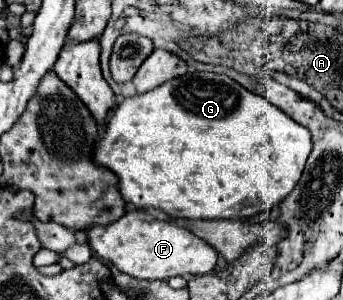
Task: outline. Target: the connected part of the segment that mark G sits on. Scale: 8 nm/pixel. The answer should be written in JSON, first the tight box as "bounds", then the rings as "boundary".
{"bounds":[93,72,313,220],"boundary":[[[187,72],[185,76],[173,78],[165,84],[161,84],[159,88],[147,92],[147,94],[137,94],[131,98],[125,98],[121,104],[115,106],[111,120],[107,122],[105,130],[101,132],[103,136],[97,140],[95,144],[95,152],[93,152],[93,160],[99,166],[105,166],[109,170],[113,170],[119,176],[119,190],[123,194],[123,198],[127,202],[133,202],[137,208],[157,208],[161,212],[165,212],[167,216],[175,216],[175,218],[191,218],[191,220],[211,220],[211,218],[249,218],[255,216],[257,212],[263,210],[271,210],[273,206],[277,206],[281,200],[285,200],[285,196],[295,188],[295,184],[301,178],[301,172],[305,168],[305,160],[313,148],[313,140],[311,140],[311,132],[297,124],[295,120],[291,120],[283,110],[271,106],[271,102],[267,102],[263,96],[253,94],[249,90],[245,90],[241,84],[237,84],[235,80],[231,80],[225,74],[211,74],[211,72]]]}

